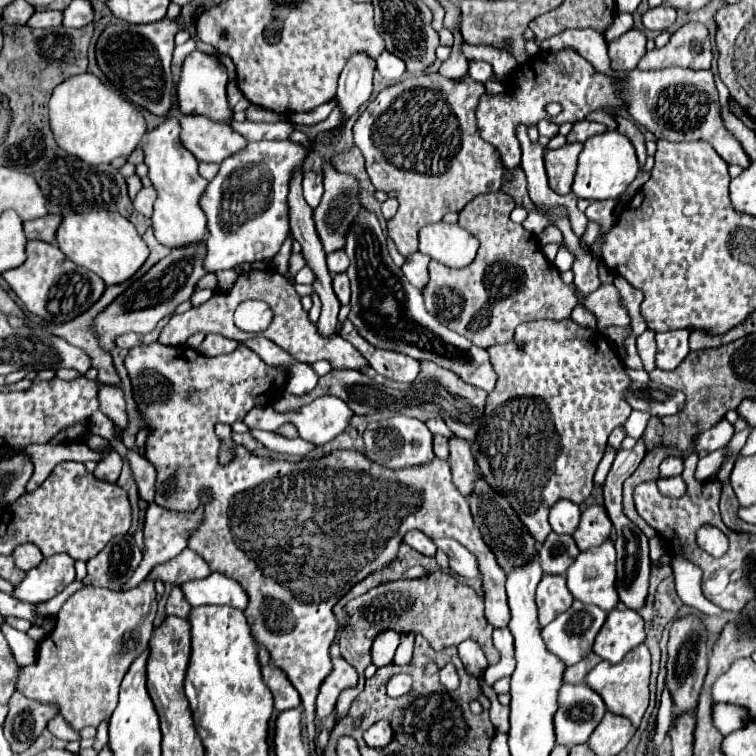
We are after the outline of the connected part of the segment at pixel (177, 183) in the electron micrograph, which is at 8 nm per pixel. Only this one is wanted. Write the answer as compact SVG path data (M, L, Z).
M168 117L168 121L164 121L152 133L146 133L144 153L146 153L144 163L148 165L148 177L152 179L152 185L158 191L152 215L152 229L156 239L170 249L204 241L206 215L202 213L198 199L204 193L208 181L198 177L198 161L180 143L180 125L174 117Z

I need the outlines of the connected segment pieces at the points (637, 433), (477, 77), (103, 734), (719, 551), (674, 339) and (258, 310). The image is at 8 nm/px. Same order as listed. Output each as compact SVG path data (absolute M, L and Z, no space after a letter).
M632 411L632 415L628 417L628 421L624 423L624 427L626 427L626 433L630 435L630 437L634 437L634 439L640 439L642 437L642 433L644 433L644 429L646 429L646 421L650 421L650 413L646 413L646 411Z
M469 63L469 75L475 81L485 84L493 75L493 69L488 63Z
M104 721L102 725L98 725L93 748L99 753L102 750L102 747L107 743L107 741L108 741L108 721Z
M704 525L700 531L698 531L698 545L714 555L714 557L722 557L728 549L728 539L716 529L716 527L710 527L710 525Z
M670 331L670 333L660 333L656 335L656 367L670 371L676 369L684 357L688 355L688 331Z
M246 301L236 309L234 321L236 327L242 331L252 331L252 333L262 333L270 327L272 321L272 309L270 305L262 301Z

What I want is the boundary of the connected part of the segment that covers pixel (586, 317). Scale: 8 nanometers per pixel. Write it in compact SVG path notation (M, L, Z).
M578 305L578 307L572 311L572 319L574 319L578 325L584 325L584 327L590 327L590 329L596 327L596 317L594 317L588 309L584 309L582 305Z

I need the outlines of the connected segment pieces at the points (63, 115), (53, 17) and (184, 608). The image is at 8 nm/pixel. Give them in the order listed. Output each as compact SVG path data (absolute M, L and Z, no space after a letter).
M92 73L74 75L62 81L54 89L48 109L56 143L70 155L88 163L110 163L120 155L128 157L146 133L146 119L140 109Z
M36 11L30 21L30 27L58 27L62 25L62 11Z
M176 585L168 597L168 603L166 603L166 613L168 615L176 615L176 617L182 617L182 619L188 619L192 607L190 603L184 599L184 593L182 589Z

